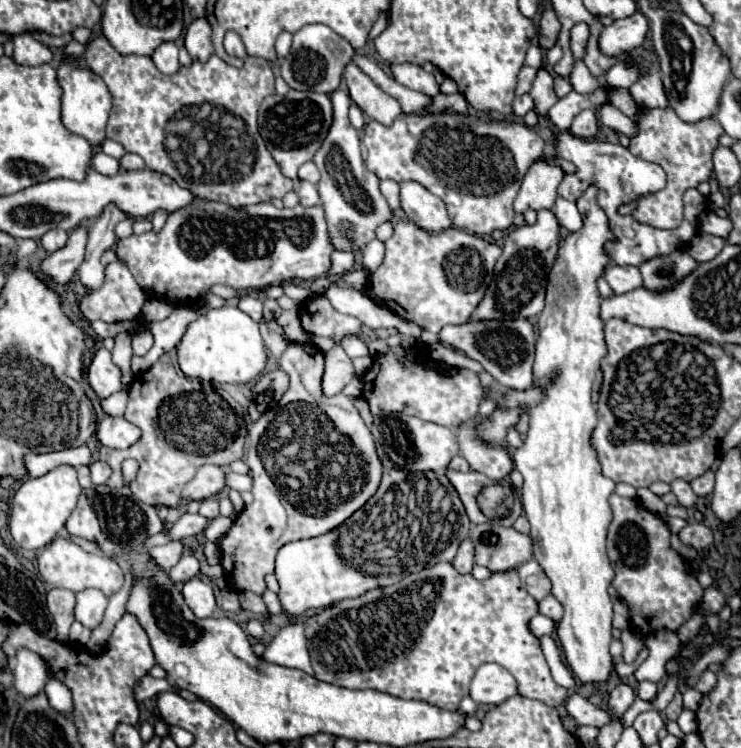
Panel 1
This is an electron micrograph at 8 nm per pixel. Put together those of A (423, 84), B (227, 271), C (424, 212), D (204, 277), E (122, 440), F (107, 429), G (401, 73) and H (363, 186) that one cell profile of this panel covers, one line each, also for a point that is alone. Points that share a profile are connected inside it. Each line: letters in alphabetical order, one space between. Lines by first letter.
A G
B D
C
E F
H

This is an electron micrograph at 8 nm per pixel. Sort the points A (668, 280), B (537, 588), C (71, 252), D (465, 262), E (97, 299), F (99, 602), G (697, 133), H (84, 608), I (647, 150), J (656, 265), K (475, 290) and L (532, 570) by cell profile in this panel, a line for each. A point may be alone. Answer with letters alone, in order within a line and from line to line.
A J
B L
C
D K
E
F H
G I

